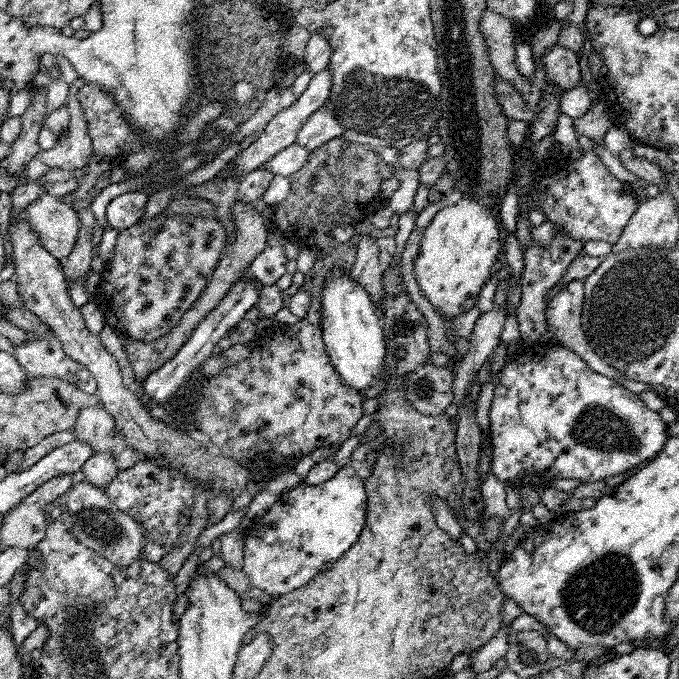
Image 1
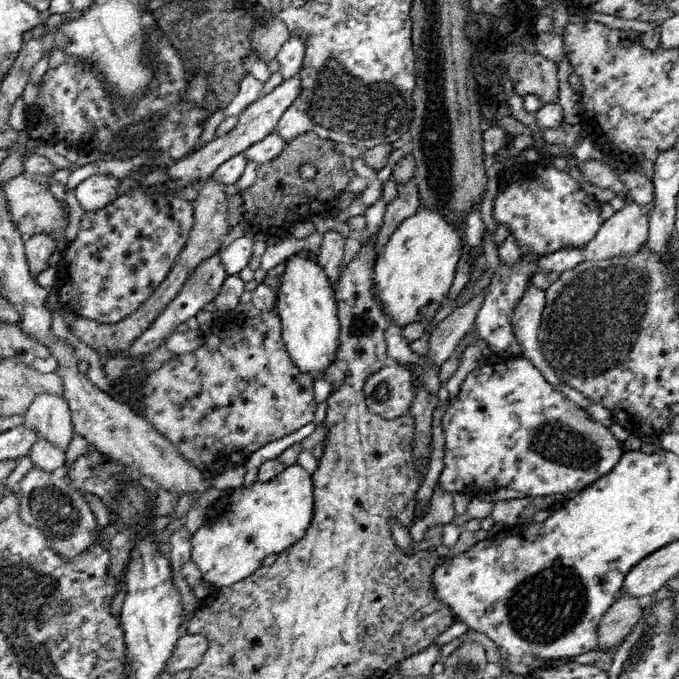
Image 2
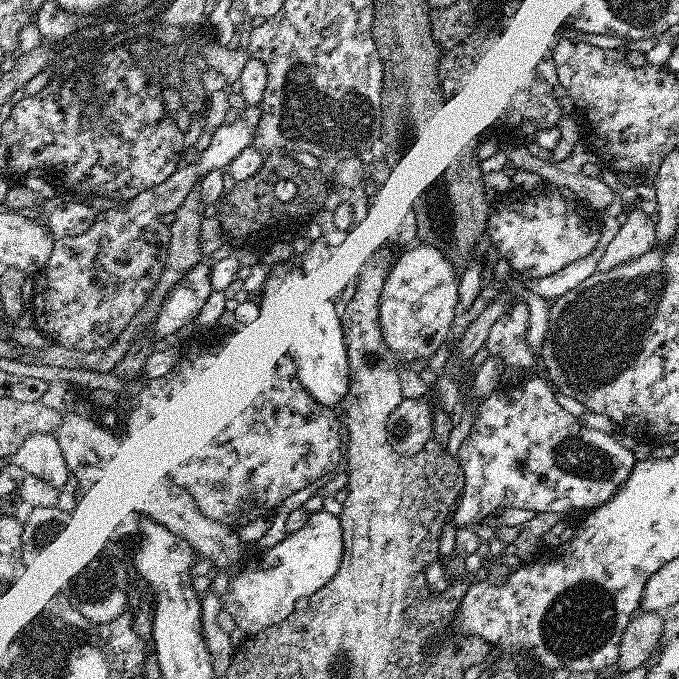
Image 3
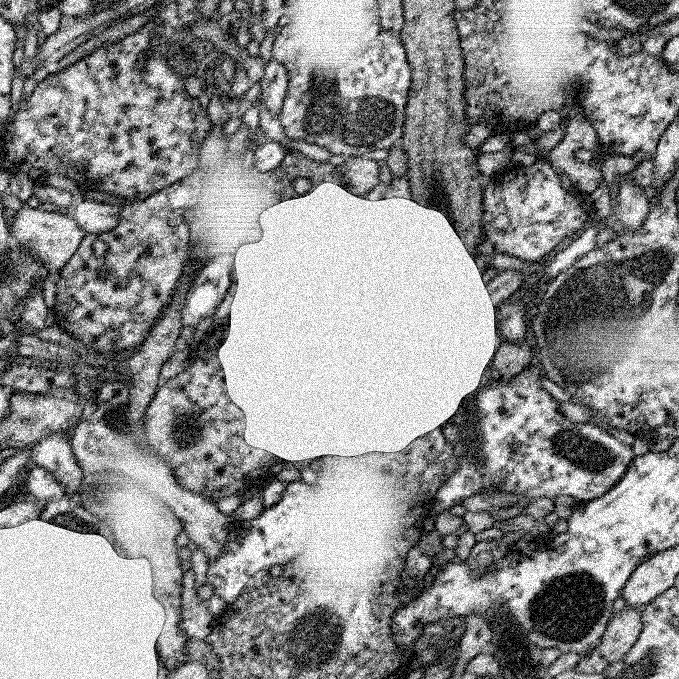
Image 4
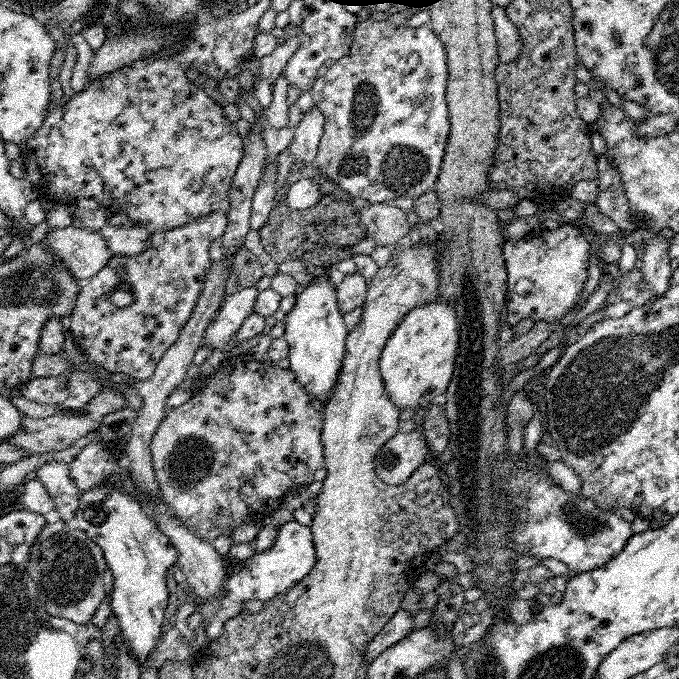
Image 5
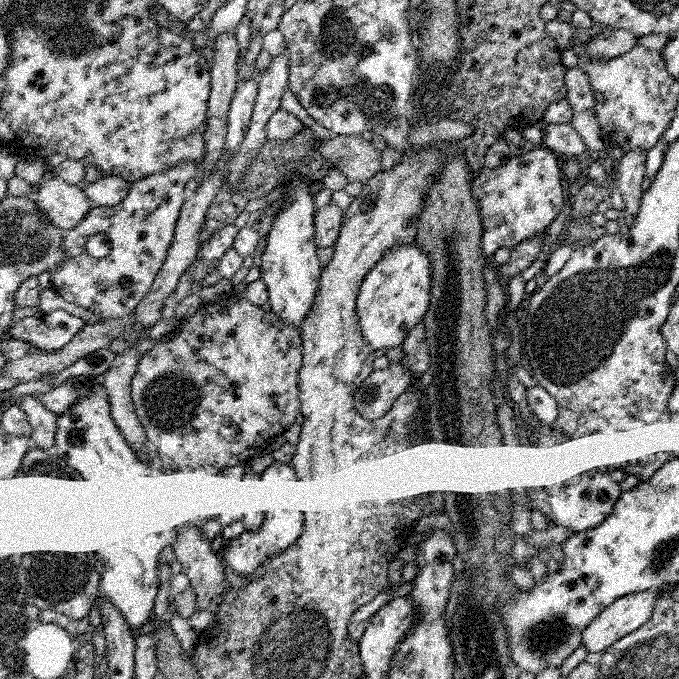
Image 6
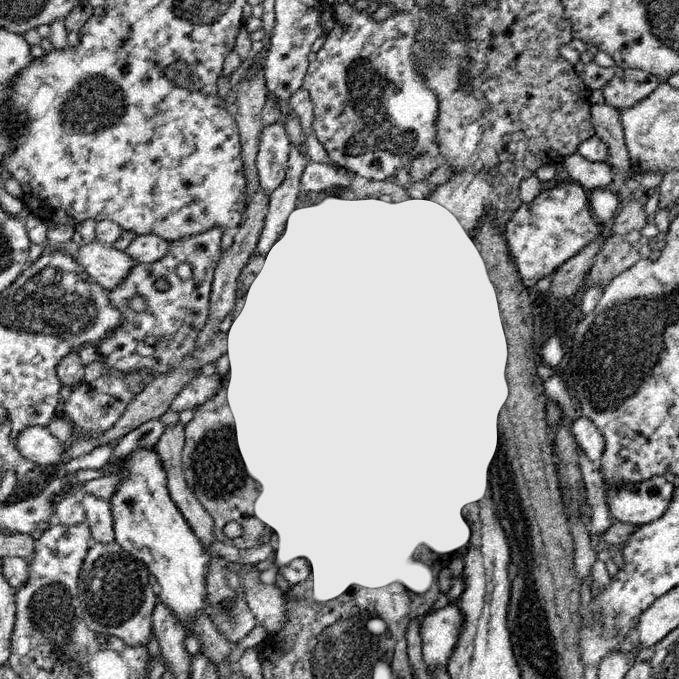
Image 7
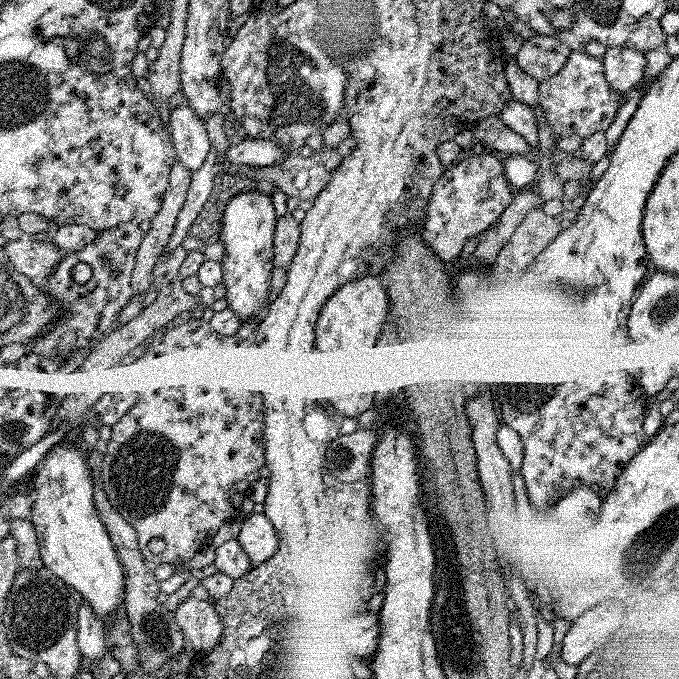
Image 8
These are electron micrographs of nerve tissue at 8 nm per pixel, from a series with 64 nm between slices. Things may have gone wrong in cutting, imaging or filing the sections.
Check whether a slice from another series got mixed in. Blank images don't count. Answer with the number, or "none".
none

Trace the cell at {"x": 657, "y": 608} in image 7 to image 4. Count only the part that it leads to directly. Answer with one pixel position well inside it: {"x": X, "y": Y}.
{"x": 653, "y": 577}

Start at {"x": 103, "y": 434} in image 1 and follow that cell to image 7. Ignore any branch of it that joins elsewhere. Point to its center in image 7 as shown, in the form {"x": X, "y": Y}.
{"x": 99, "y": 516}

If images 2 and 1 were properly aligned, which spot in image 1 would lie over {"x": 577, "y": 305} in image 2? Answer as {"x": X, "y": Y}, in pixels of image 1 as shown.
{"x": 615, "y": 292}

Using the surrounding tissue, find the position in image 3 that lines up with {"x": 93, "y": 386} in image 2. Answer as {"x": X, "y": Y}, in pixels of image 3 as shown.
{"x": 82, "y": 415}

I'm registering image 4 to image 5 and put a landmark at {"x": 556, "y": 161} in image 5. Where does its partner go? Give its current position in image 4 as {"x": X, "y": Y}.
{"x": 521, "y": 96}

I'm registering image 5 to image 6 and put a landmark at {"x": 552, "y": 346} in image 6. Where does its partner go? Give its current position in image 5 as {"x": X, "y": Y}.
{"x": 572, "y": 416}

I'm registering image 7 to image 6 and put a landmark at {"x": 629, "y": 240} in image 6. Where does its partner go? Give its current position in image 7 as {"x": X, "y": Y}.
{"x": 667, "y": 261}

